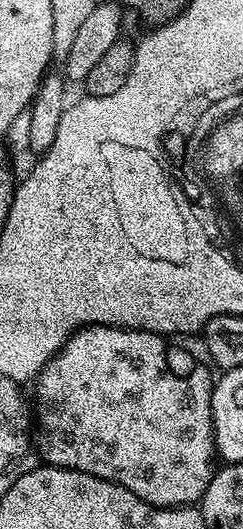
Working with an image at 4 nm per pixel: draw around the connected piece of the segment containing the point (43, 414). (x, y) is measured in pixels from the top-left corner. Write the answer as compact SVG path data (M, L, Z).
M87 325L78 330L62 346L59 351L46 363L46 367L35 378L36 405L34 401L34 417L44 429L35 430L34 445L40 448L41 462L44 465L57 465L63 469L82 471L86 475L101 477L107 481L118 483L126 487L126 491L134 491L138 499L155 505L157 509L175 509L177 507L192 507L204 496L206 487L210 487L210 479L218 465L216 452L216 436L212 430L212 387L214 373L207 364L200 363L195 366L189 377L179 377L168 366L168 353L164 350L165 338L159 333L148 333L145 329L119 329L113 325Z

